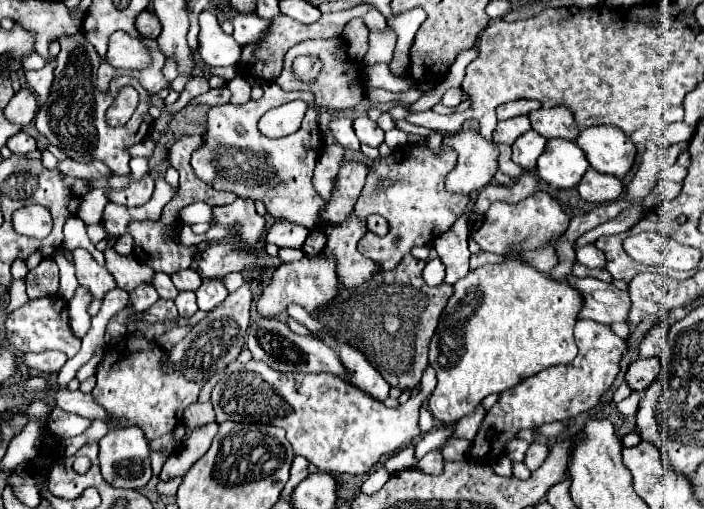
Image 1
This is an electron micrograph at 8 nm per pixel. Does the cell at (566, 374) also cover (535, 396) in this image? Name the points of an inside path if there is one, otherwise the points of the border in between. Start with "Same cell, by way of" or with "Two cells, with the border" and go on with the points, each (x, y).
Same cell, by way of (549, 386)

